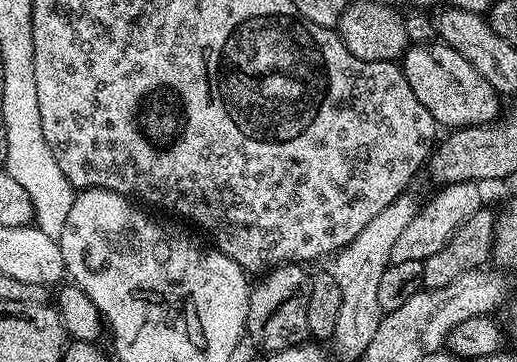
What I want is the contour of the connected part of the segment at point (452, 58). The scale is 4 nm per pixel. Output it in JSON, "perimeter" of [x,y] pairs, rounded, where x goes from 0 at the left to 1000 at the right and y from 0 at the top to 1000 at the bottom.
{"perimeter":[[[855,119],[797,122],[776,160],[776,188],[791,240],[799,240],[799,262],[830,296],[851,348],[938,345],[967,320],[967,260],[882,135]]]}

